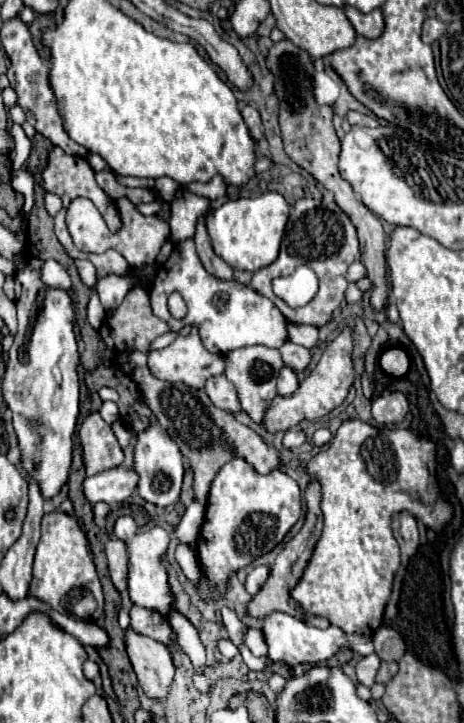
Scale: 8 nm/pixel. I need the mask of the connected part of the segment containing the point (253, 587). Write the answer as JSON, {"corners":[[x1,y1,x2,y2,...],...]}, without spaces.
{"corners":[[258,565,258,567,254,567,254,569,248,573,246,581,244,581,246,591,248,591,250,595,254,595,254,593,264,585,264,581,266,581,268,573,270,573,270,569,268,569,266,565]]}

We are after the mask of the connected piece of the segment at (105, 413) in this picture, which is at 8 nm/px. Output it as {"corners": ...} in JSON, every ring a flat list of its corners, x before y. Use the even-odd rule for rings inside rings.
{"corners":[[106,401,100,409,100,415,106,423,114,423,118,419,118,405,114,401]]}

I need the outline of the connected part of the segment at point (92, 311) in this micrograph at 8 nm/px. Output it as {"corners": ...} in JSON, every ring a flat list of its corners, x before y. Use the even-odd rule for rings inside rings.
{"corners":[[92,293,90,301,88,301,88,323,98,329,102,325,102,319,104,319,104,307,98,299,98,293]]}

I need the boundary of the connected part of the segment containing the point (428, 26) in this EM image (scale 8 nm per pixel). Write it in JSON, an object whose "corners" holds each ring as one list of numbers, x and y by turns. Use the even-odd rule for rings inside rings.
{"corners":[[432,17,432,19,426,19,424,21,424,27,422,27,422,41,424,43,434,43,438,37,442,37,446,31,446,25,438,19,438,17]]}

